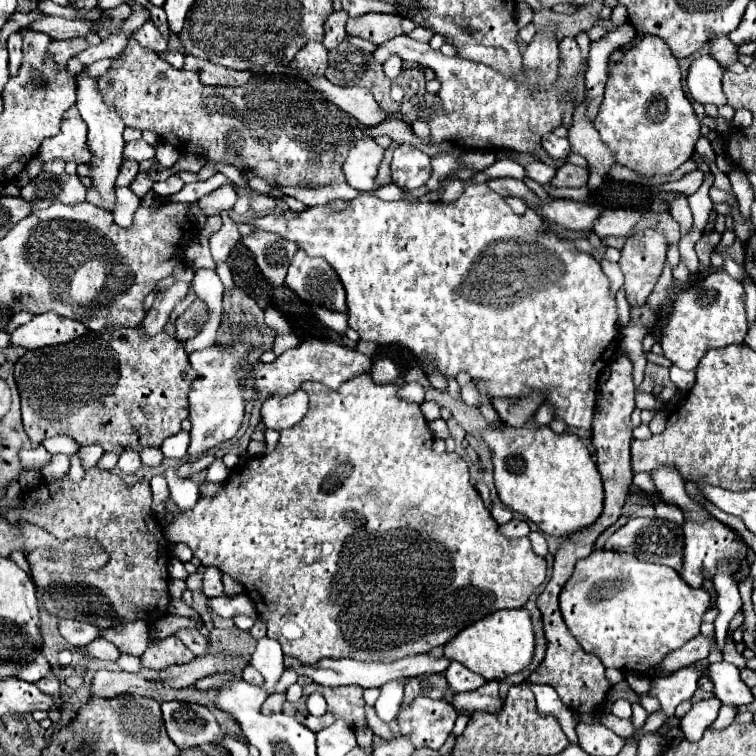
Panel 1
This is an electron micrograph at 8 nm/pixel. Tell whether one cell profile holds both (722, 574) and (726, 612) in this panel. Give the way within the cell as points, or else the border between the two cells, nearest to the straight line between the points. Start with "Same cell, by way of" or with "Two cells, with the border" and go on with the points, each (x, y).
Same cell, by way of (724, 593)

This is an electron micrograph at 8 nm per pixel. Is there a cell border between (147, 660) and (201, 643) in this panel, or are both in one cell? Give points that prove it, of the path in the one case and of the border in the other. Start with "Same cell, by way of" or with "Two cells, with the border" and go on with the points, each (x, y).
Two cells, with the border (175, 634), (195, 654), (195, 656)

